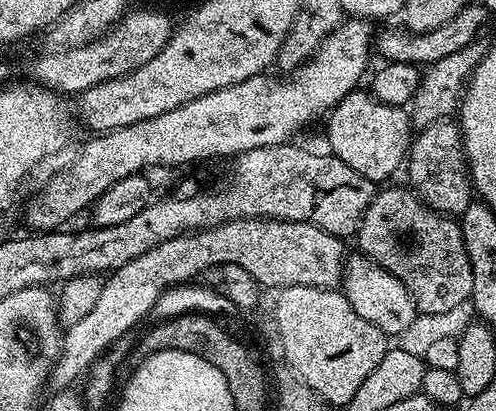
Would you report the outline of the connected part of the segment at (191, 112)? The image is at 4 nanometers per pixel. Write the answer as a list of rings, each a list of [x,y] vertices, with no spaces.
[[[347,18],[343,23],[323,39],[321,46],[310,56],[300,68],[290,69],[283,77],[260,74],[245,82],[237,82],[233,86],[225,86],[216,92],[205,94],[201,98],[193,98],[177,110],[169,110],[157,118],[149,118],[141,122],[133,122],[133,126],[118,128],[112,132],[95,134],[91,141],[75,156],[75,161],[64,172],[59,172],[31,201],[27,204],[23,216],[27,219],[28,229],[36,233],[59,230],[70,216],[79,211],[90,209],[99,197],[126,176],[138,176],[146,173],[146,168],[171,168],[174,164],[191,164],[194,160],[203,160],[206,156],[238,157],[241,152],[254,148],[264,148],[274,144],[285,144],[292,139],[294,132],[302,130],[306,124],[315,119],[326,117],[332,108],[336,108],[350,92],[360,87],[359,79],[368,75],[367,63],[373,56],[372,21],[367,18]]]

